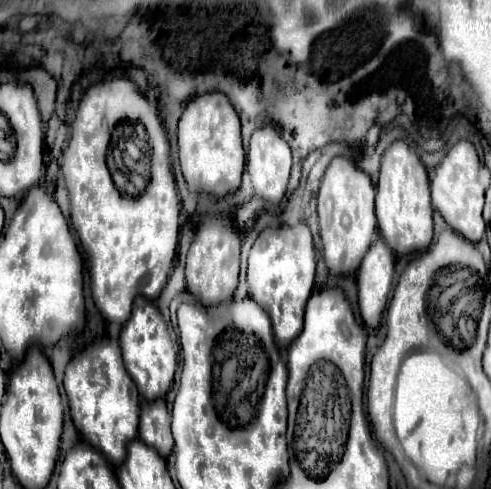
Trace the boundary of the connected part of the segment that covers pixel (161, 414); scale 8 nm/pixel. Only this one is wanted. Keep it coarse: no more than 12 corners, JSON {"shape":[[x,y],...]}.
{"shape":[[163,398],[145,402],[139,438],[161,456],[173,450],[171,414]]}

